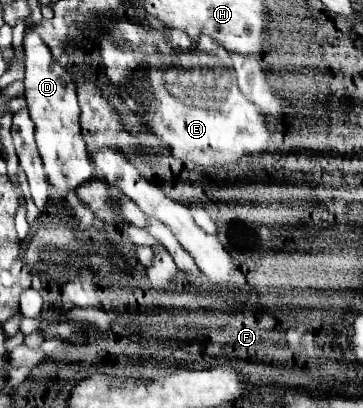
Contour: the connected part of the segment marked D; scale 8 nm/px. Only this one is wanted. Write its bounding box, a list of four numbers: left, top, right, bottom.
[25,31,95,201]

